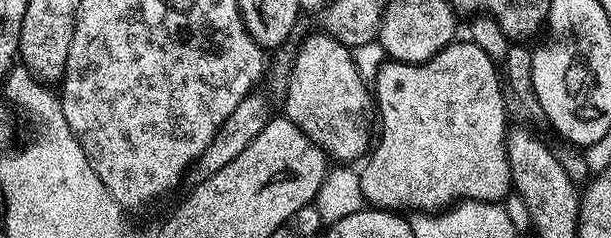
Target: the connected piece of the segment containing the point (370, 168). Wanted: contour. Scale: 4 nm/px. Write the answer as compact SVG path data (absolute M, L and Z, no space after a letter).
M468 39L455 40L454 44L444 47L432 59L419 65L409 65L403 61L390 61L383 64L381 72L378 73L373 82L372 89L376 94L376 117L377 120L382 120L382 134L379 137L377 134L376 144L369 150L368 156L365 158L364 164L366 166L360 169L361 177L359 179L365 200L371 206L392 211L436 211L461 200L502 203L511 196L514 176L510 170L506 101L502 98L504 85L500 80L499 66L488 55L484 55L484 51L480 51L480 47L476 47L476 43L472 43Z

